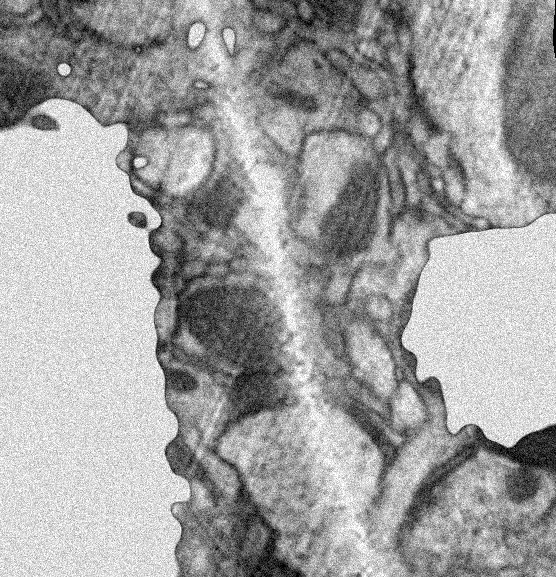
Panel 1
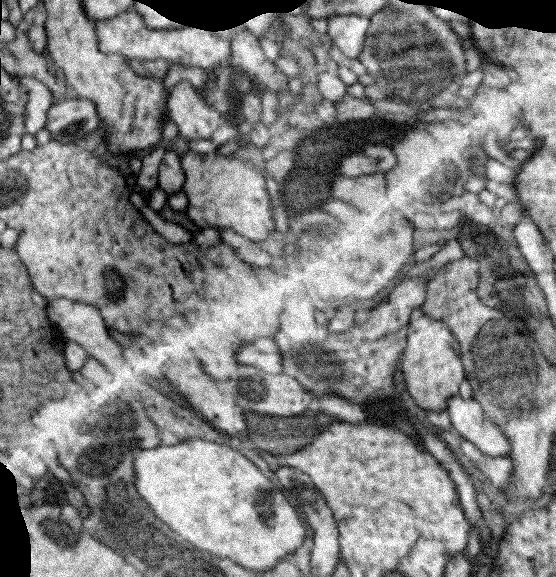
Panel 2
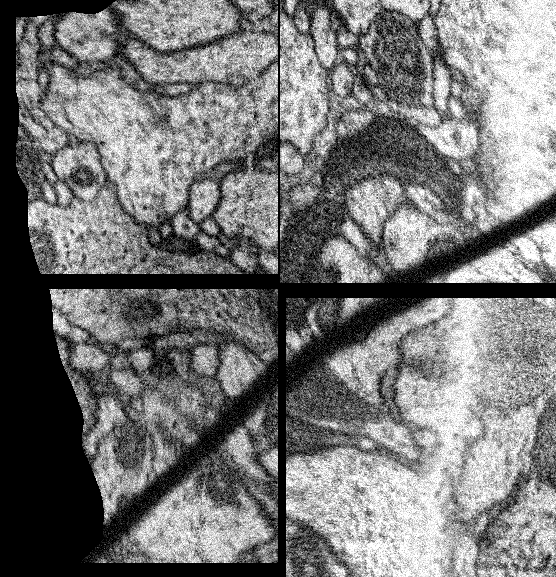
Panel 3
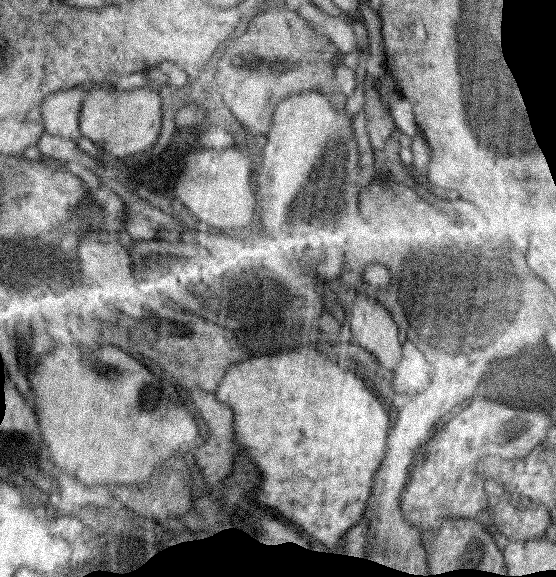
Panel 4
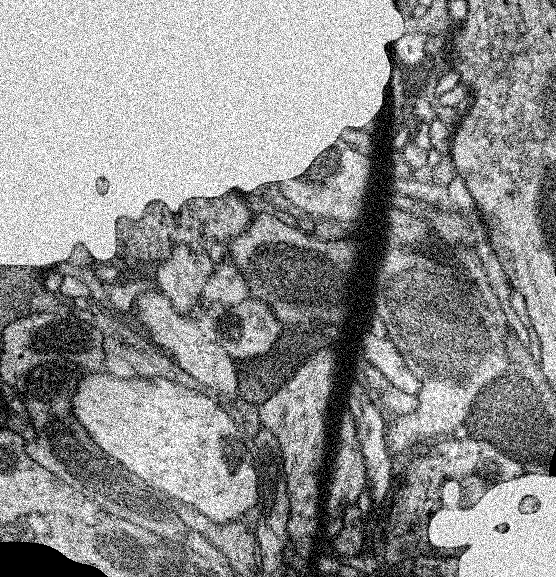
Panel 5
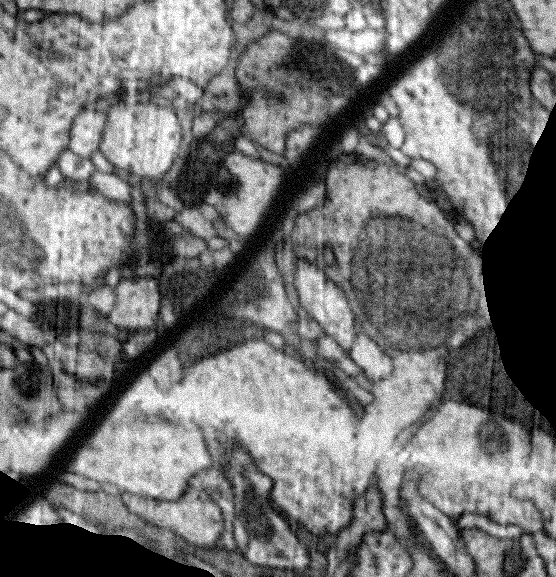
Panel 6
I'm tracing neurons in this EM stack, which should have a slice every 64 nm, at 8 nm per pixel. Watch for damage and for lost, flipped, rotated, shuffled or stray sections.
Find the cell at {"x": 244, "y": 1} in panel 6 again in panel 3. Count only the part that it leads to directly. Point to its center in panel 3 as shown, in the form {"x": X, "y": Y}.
{"x": 342, "y": 84}

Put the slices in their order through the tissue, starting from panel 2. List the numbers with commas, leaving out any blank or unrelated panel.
2, 5, 3, 6, 1, 4

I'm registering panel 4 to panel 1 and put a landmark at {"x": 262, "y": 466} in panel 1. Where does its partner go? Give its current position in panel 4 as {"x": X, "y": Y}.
{"x": 258, "y": 409}

